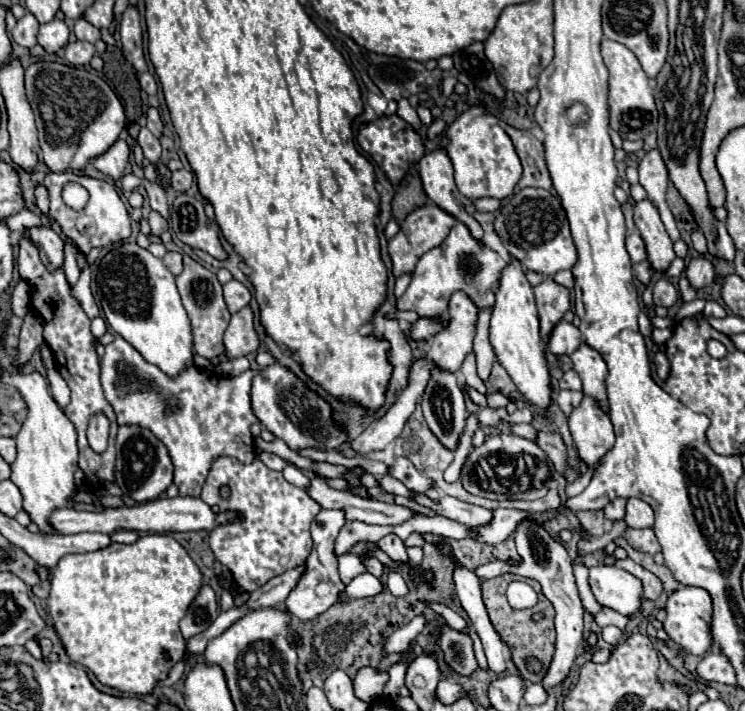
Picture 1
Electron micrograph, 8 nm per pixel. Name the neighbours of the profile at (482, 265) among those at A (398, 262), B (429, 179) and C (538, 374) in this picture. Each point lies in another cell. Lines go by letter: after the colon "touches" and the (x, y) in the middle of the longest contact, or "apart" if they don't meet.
A: touches (434, 247)
B: touches (470, 231)
C: touches (498, 283)

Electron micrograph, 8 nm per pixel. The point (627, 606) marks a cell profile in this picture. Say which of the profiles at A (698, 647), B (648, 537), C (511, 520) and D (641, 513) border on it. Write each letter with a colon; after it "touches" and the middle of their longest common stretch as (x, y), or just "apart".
A: apart
B: apart
C: apart
D: apart

